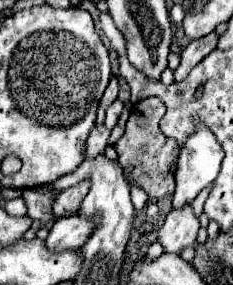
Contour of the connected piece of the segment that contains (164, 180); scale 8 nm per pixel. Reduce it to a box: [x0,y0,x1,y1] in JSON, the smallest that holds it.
[114,96,178,200]

